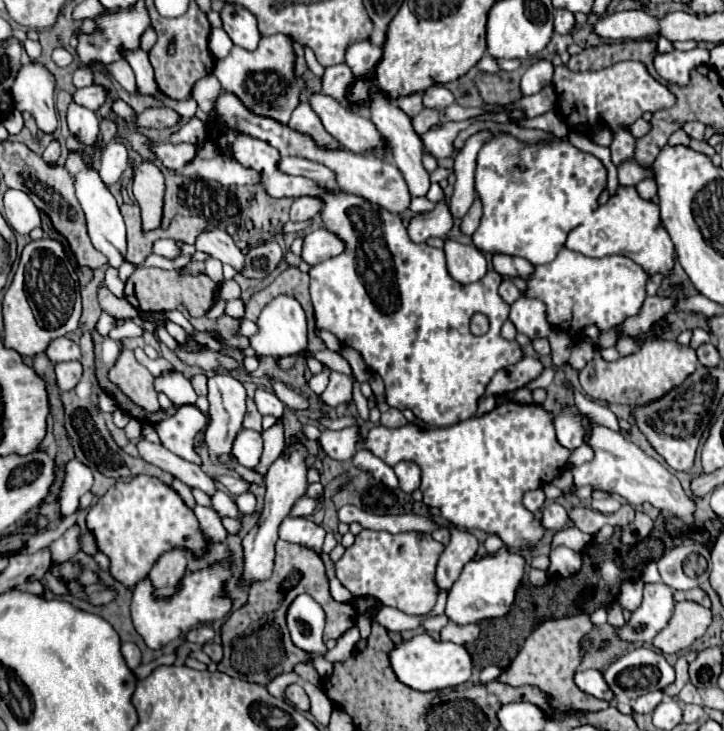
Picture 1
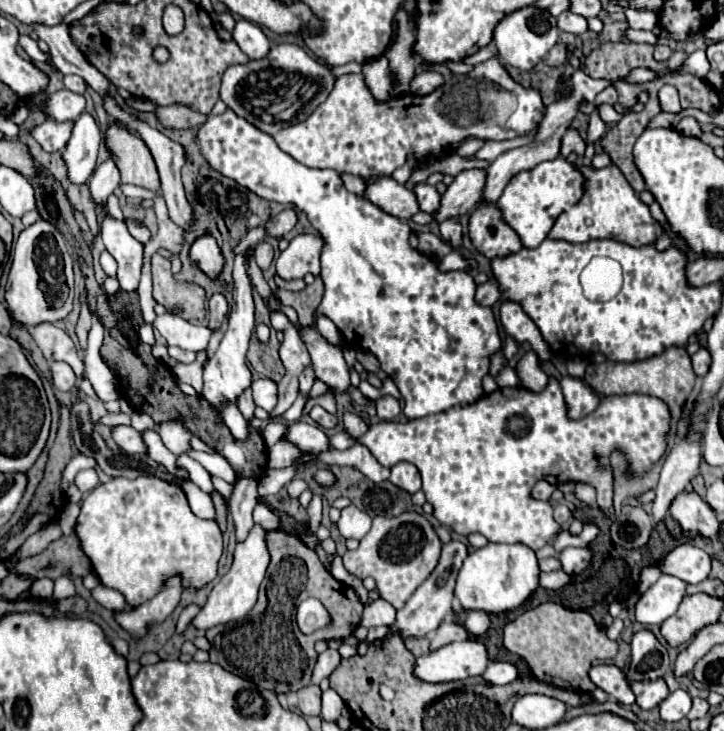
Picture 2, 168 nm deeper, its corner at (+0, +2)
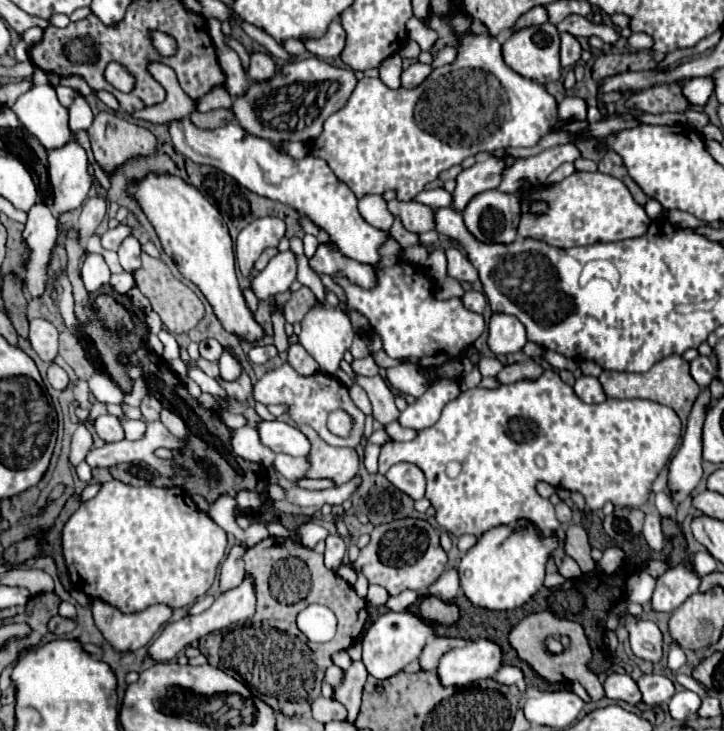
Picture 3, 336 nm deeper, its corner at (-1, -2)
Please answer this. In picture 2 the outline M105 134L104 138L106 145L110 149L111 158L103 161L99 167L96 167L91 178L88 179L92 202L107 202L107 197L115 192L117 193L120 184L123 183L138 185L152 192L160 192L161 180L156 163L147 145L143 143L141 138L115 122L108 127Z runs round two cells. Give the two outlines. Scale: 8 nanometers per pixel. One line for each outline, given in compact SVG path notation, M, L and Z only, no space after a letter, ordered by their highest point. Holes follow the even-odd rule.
M115 122L105 134L111 158L119 168L121 184L130 183L152 192L160 192L161 180L156 163L141 138Z
M113 158L103 161L99 167L93 170L88 179L92 202L107 202L107 197L119 191L121 184L119 168L116 167Z

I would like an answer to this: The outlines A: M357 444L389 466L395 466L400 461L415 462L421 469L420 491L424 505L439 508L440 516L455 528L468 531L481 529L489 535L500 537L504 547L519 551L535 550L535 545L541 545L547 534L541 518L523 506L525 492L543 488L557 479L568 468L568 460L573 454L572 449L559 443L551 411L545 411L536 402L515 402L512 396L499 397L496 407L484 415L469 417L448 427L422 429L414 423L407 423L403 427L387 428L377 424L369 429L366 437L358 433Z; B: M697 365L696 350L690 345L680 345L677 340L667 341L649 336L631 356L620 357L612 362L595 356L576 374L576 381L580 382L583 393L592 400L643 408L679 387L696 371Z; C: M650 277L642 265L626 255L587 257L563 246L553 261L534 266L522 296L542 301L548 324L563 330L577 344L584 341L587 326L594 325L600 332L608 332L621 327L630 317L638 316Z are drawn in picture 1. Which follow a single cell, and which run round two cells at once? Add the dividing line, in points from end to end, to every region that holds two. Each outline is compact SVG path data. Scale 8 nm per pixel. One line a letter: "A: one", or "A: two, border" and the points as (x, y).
A: one
B: one
C: one

